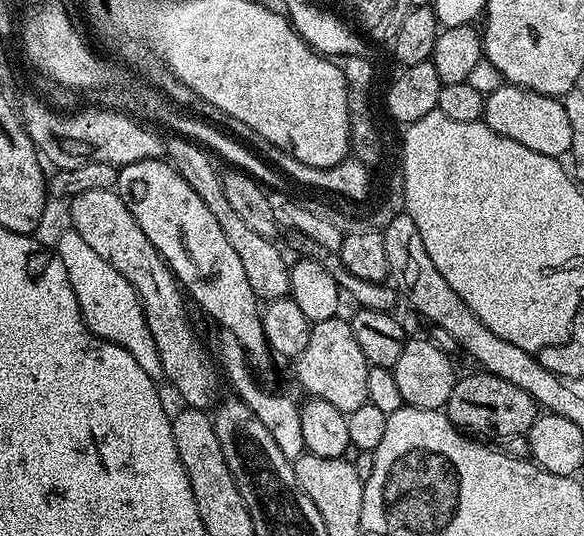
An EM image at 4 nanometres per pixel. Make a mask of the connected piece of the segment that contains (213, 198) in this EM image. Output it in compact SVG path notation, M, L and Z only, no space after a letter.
M169 135L164 138L164 143L165 157L169 164L179 175L183 175L183 179L187 179L191 191L195 191L195 195L199 195L199 199L207 203L207 208L210 209L211 215L215 215L219 227L223 227L223 235L227 235L227 243L231 243L231 247L239 255L239 260L243 263L243 271L247 271L247 283L251 283L258 299L268 303L289 296L289 265L281 258L282 250L280 248L277 250L270 238L251 231L251 227L247 227L247 223L243 223L241 216L233 210L231 203L227 203L221 173L213 166L214 158L201 145L188 137Z

